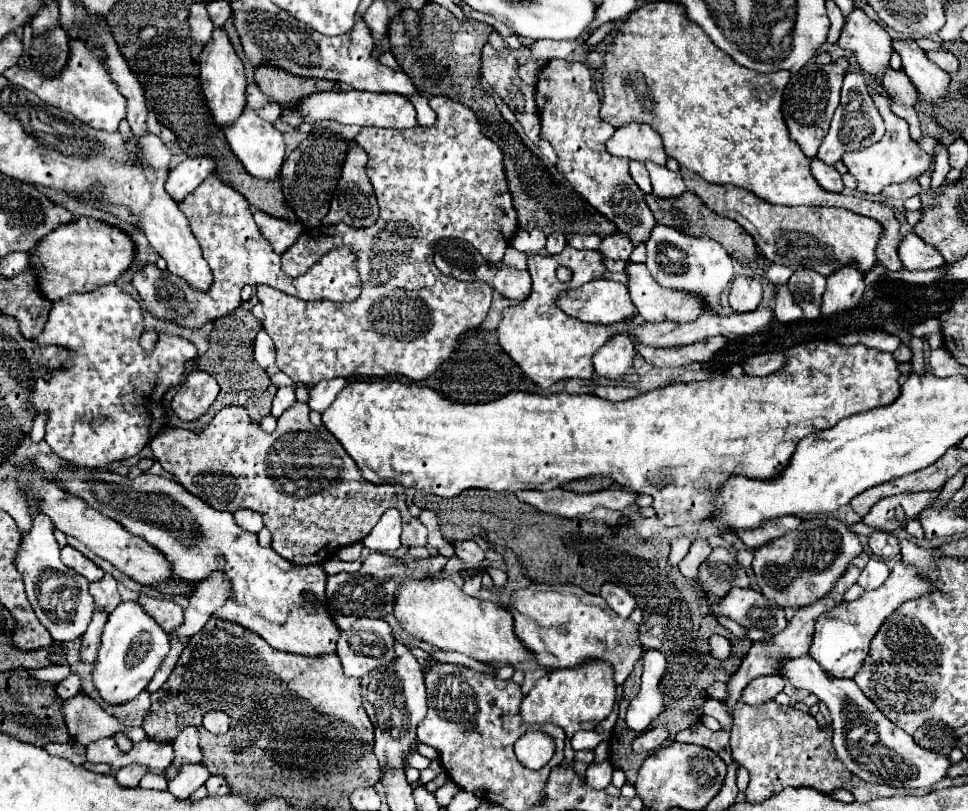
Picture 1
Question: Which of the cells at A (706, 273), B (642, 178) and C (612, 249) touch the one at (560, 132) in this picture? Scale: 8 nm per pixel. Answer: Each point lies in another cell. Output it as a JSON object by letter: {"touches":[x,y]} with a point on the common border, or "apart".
{"A":{"touches":[650,233]},"B":{"touches":[633,179]},"C":{"touches":[628,239]}}

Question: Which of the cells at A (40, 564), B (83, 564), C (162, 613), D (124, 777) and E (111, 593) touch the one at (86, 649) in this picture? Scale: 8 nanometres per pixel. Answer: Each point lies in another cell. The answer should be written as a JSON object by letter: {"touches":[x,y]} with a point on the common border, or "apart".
{"A":{"touches":[89,623]},"B":"apart","C":"apart","D":"apart","E":{"touches":[101,611]}}

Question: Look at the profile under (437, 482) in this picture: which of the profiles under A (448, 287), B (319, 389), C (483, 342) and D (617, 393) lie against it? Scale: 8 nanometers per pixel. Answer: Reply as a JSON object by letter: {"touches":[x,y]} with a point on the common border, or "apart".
{"A":{"touches":[391,377]},"B":{"touches":[334,399]},"C":{"touches":[470,403]},"D":{"touches":[613,400]}}

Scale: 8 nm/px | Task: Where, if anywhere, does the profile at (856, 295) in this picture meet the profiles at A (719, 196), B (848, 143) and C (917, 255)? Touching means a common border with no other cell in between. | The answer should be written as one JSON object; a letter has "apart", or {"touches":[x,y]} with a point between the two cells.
{"A":{"touches":[844,265]},"B":"apart","C":"apart"}

